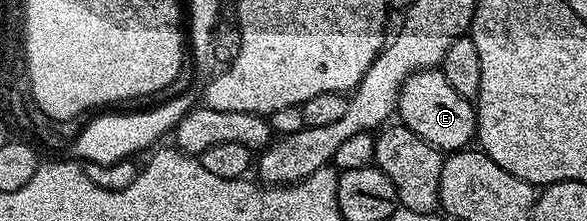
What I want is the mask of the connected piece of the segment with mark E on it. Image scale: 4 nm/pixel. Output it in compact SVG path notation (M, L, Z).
M438 68L423 69L405 79L399 92L397 117L420 139L429 142L433 148L440 151L468 148L477 133L474 104L468 98L457 95L457 91L449 87L449 79L445 79L445 75Z

